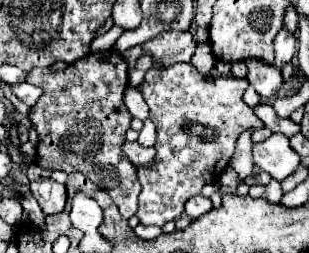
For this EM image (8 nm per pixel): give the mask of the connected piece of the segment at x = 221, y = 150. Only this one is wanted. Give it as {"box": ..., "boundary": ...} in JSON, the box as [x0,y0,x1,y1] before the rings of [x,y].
{"box":[137,64,263,226],"boundary":[[[175,64],[171,68],[153,66],[147,70],[139,88],[149,106],[149,116],[157,126],[157,156],[147,170],[137,168],[143,186],[137,210],[141,224],[163,226],[179,218],[185,202],[199,194],[205,184],[215,182],[227,168],[239,134],[263,128],[263,122],[243,102],[247,86],[247,80],[205,76],[193,64]]]}

